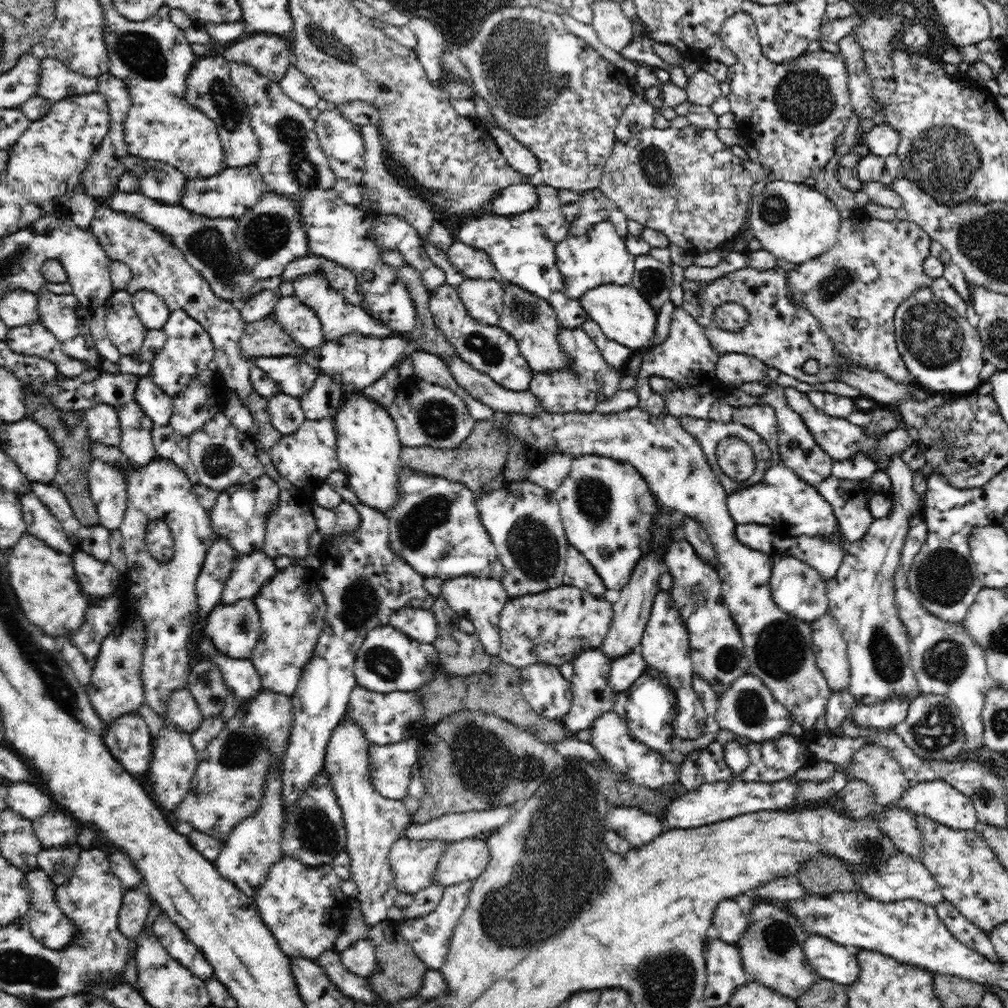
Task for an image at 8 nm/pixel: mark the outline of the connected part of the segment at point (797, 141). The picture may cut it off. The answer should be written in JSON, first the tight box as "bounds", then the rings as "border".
{"bounds":[721,12,853,184],"border":[[[744,12],[736,14],[735,16],[730,16],[725,20],[721,26],[721,37],[727,50],[732,51],[737,56],[736,64],[728,67],[726,81],[730,86],[731,92],[727,97],[730,101],[731,112],[734,113],[735,120],[737,122],[736,130],[742,137],[745,138],[748,144],[750,144],[754,159],[756,159],[757,162],[764,167],[766,176],[770,174],[770,172],[775,172],[777,179],[790,181],[791,183],[796,184],[804,183],[806,178],[810,178],[812,176],[814,177],[816,173],[820,172],[824,166],[830,162],[830,158],[834,156],[834,139],[844,132],[844,128],[846,128],[846,124],[848,124],[848,118],[850,118],[850,115],[853,112],[849,95],[849,77],[842,53],[825,52],[820,48],[815,52],[804,52],[800,56],[790,59],[789,61],[781,63],[772,62],[762,54],[754,21],[752,21],[752,17],[750,17],[750,15]]]}

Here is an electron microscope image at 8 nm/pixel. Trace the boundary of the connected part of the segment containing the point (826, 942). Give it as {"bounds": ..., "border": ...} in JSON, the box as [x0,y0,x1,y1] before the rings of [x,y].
{"bounds":[802,934,860,985],"border":[[[811,934],[802,945],[802,951],[818,978],[844,985],[858,980],[860,968],[851,948],[836,944],[824,936]]]}

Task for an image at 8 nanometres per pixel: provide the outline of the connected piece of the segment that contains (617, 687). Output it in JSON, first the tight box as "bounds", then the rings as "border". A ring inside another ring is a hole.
{"bounds":[609,650,646,695],"border":[[[634,650],[615,658],[609,674],[611,690],[616,695],[628,690],[628,687],[638,677],[641,677],[645,670],[646,663],[644,663],[644,657],[640,654],[640,650]]]}

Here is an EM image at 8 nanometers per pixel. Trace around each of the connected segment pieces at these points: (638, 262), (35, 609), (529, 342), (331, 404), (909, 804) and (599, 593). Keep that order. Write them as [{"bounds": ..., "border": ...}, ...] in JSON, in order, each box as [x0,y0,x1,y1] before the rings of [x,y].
[{"bounds":[631,254,672,314],"border":[[[649,254],[635,256],[635,269],[631,280],[631,286],[637,288],[642,296],[646,297],[648,303],[656,309],[656,314],[660,307],[669,300],[670,288],[672,288],[672,269],[664,262],[657,260]]]},{"bounds":[7,532,92,637],"border":[[[27,532],[14,544],[7,562],[8,578],[14,594],[32,624],[52,637],[68,637],[82,626],[92,602],[76,582],[71,556],[53,550],[43,540]]]},{"bounds":[499,279,570,373],"border":[[[501,279],[500,282],[504,287],[504,312],[499,318],[500,328],[516,340],[520,354],[527,360],[531,371],[534,373],[554,372],[554,370],[562,370],[564,366],[568,366],[570,359],[556,337],[558,331],[562,329],[556,311],[546,302],[546,299],[534,296],[531,292],[507,280]]]},{"bounds":[299,372,343,420],"border":[[[320,372],[314,384],[304,396],[299,398],[307,420],[334,418],[343,396],[342,387],[330,375]]]},{"bounds":[890,780,980,831],"border":[[[943,780],[922,781],[913,787],[908,787],[897,803],[890,805],[890,807],[894,806],[906,810],[910,815],[925,814],[934,822],[953,828],[955,831],[974,831],[980,828],[976,818],[974,799]]]},{"bounds":[562,546,607,598],"border":[[[572,546],[566,556],[566,570],[562,579],[562,584],[587,590],[595,597],[604,598],[607,590],[588,559]]]}]

